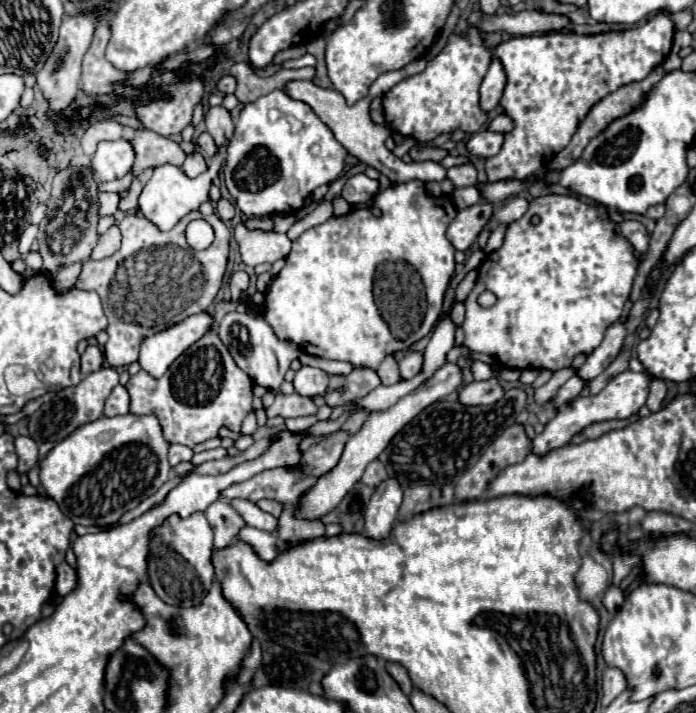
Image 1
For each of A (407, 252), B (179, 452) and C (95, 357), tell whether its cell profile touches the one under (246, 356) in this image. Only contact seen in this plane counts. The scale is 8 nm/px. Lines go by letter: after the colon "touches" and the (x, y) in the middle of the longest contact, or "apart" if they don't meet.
A: touches (277, 336)
B: apart
C: apart

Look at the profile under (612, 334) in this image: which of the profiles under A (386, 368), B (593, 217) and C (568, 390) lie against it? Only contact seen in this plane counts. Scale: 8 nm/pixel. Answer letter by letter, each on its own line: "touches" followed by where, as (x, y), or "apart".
A: apart
B: touches (604, 335)
C: touches (581, 376)

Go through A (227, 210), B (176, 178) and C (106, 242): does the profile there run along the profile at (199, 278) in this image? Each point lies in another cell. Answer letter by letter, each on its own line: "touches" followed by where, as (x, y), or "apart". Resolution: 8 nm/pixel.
A: touches (219, 216)
B: touches (173, 226)
C: touches (113, 252)

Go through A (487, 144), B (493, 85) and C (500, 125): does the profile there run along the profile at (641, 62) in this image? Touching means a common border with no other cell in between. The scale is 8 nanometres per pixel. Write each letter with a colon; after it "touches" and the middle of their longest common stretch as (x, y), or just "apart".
A: touches (499, 150)
B: touches (506, 77)
C: touches (510, 120)

